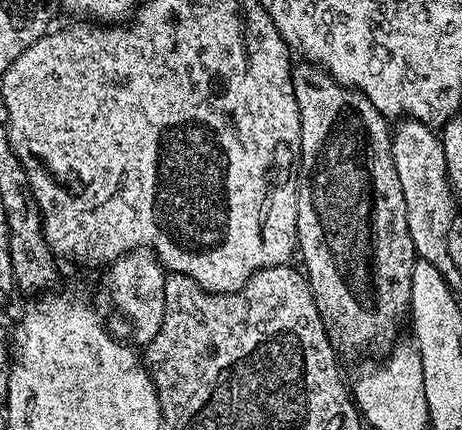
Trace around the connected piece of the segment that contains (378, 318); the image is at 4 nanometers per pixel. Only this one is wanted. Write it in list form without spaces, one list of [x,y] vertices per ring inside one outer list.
[[[298,62],[293,65],[290,77],[292,78],[292,86],[296,94],[296,106],[300,106],[300,142],[298,147],[300,149],[300,161],[302,165],[298,168],[298,217],[295,218],[294,224],[298,227],[298,248],[302,251],[302,264],[304,275],[310,281],[310,289],[314,295],[315,302],[318,303],[318,310],[322,313],[322,319],[328,325],[328,335],[336,345],[337,351],[342,352],[382,352],[385,353],[399,339],[398,331],[402,328],[402,320],[407,319],[408,309],[410,306],[410,295],[412,294],[412,270],[414,269],[414,261],[416,253],[412,246],[412,234],[408,234],[408,214],[404,206],[404,190],[400,190],[400,178],[396,178],[396,166],[392,158],[392,146],[390,145],[390,137],[392,135],[391,125],[388,123],[387,117],[380,114],[380,110],[376,110],[376,106],[372,106],[372,102],[368,102],[368,98],[364,98],[364,94],[360,94],[354,88],[346,88],[340,82],[336,82],[323,68],[318,67],[317,64],[309,62]]]

